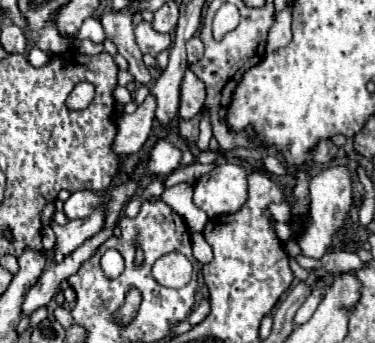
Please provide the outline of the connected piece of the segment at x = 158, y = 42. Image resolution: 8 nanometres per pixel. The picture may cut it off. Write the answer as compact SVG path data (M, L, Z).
M138 22L136 28L134 28L134 34L136 34L136 44L138 48L142 50L142 54L152 54L152 56L158 56L162 50L170 48L172 44L172 38L170 34L160 34L152 28L150 22Z

